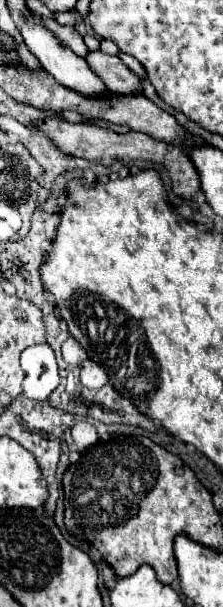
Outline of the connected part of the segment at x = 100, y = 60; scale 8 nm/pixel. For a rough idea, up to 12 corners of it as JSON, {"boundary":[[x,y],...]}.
{"boundary":[[87,52],[89,68],[121,94],[141,92],[135,76],[117,56]]}

